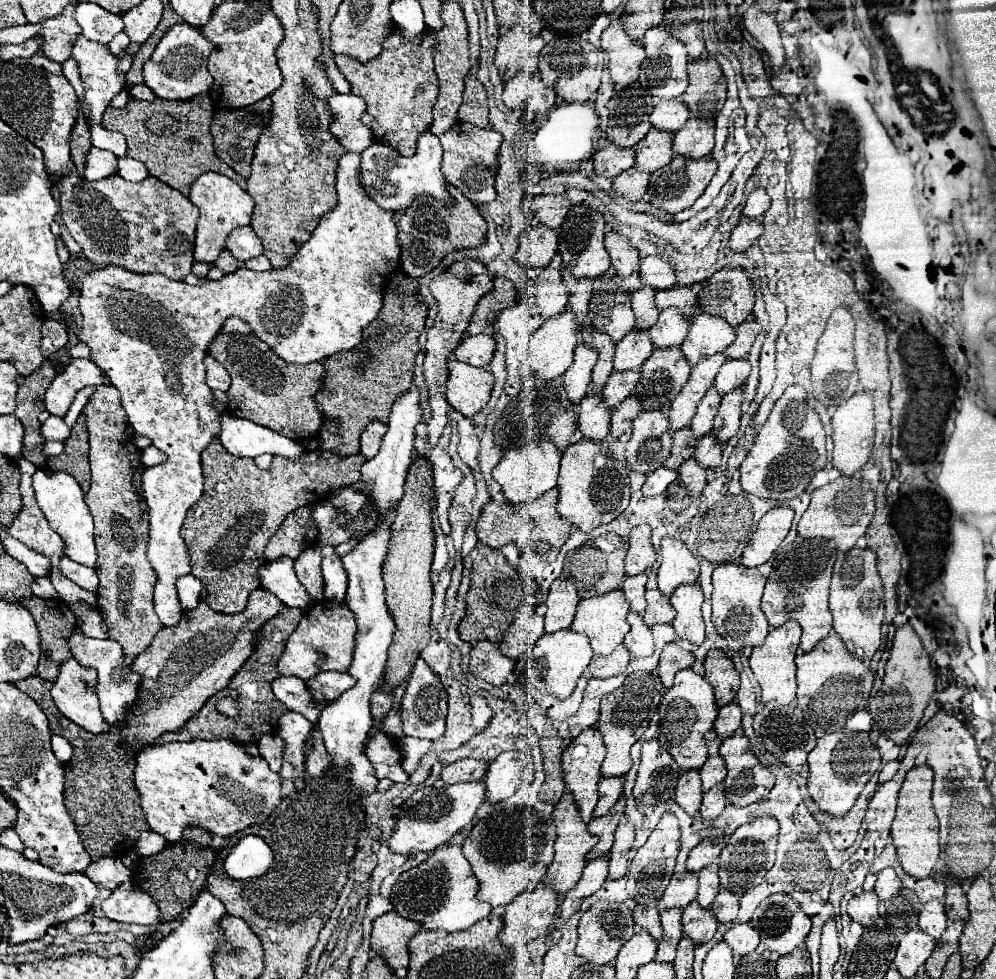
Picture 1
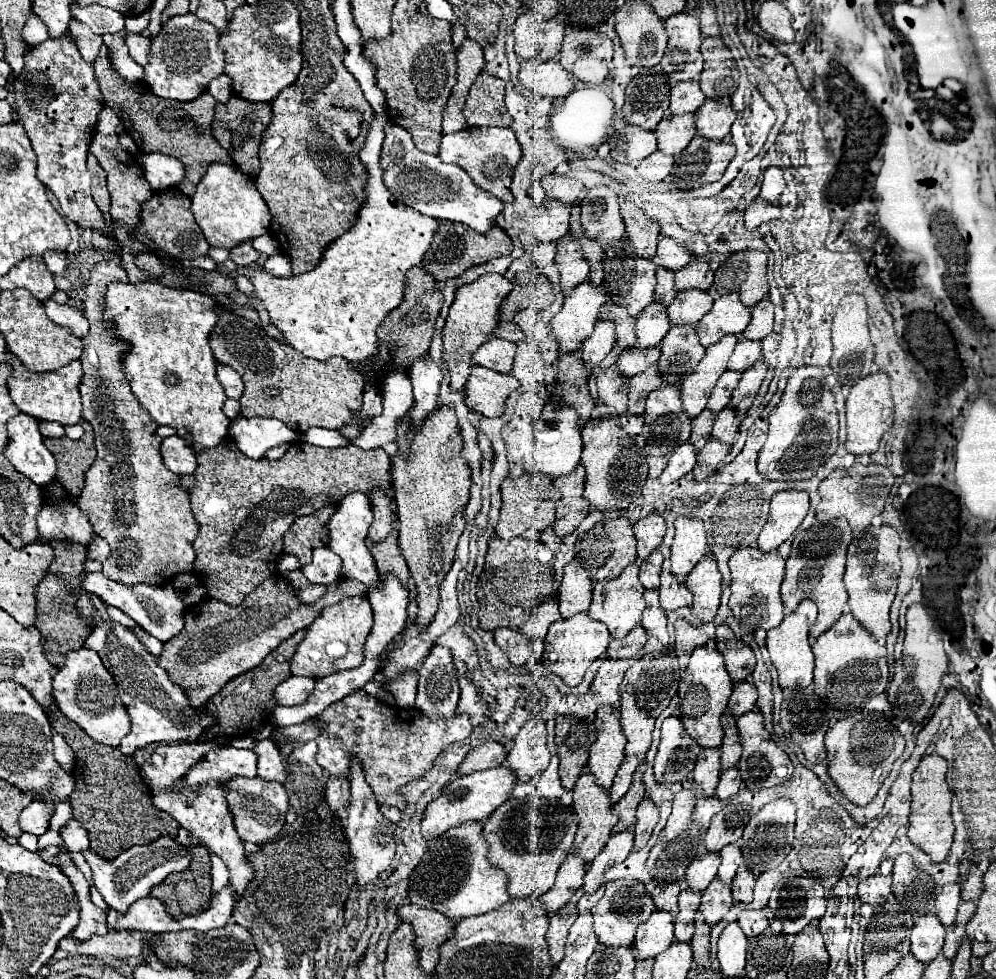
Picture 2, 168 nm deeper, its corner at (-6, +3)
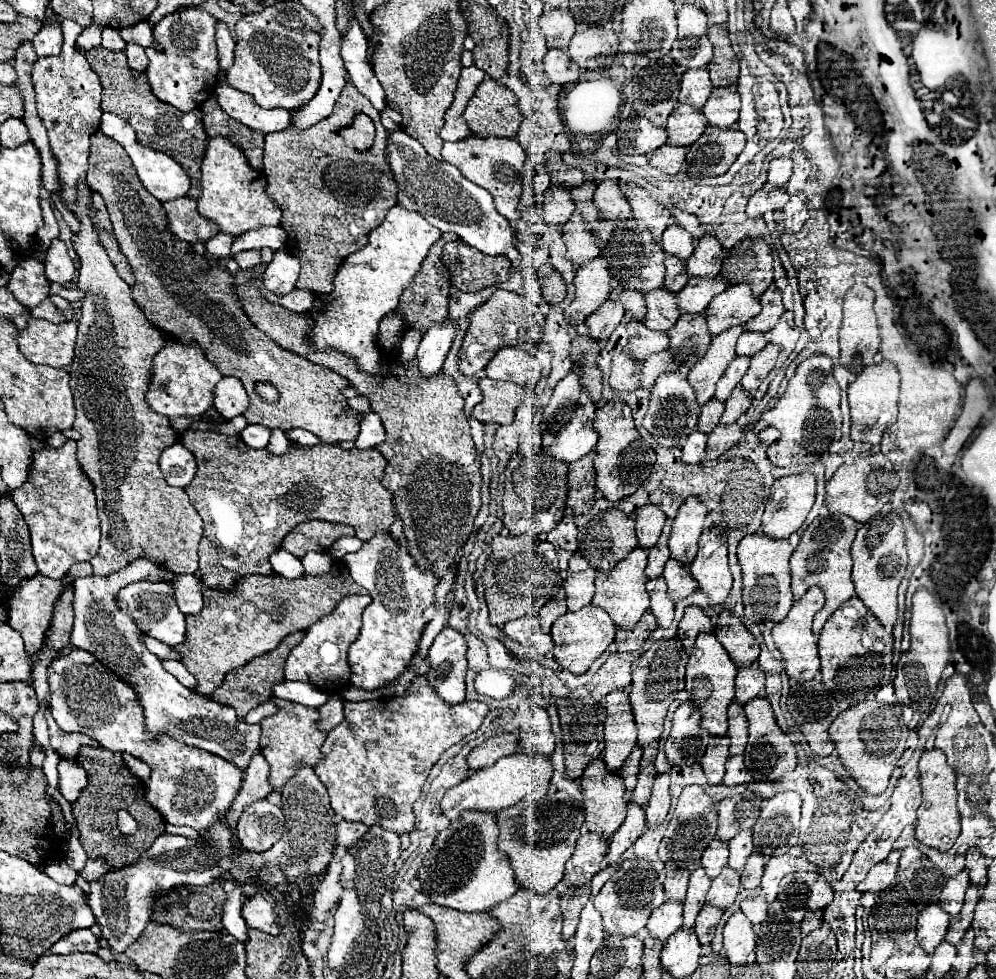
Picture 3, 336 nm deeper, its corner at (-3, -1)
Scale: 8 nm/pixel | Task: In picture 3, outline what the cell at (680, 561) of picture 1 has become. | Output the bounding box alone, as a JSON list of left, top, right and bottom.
[668,498,706,564]

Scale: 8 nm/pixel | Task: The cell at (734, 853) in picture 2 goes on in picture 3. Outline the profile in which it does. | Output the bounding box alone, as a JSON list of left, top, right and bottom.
[728,830,754,870]

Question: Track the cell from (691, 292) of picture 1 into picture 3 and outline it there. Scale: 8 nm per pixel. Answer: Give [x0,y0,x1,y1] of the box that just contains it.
[686,234,724,278]

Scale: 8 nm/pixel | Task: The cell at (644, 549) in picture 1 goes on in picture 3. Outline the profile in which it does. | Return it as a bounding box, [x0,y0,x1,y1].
[636,506,666,550]

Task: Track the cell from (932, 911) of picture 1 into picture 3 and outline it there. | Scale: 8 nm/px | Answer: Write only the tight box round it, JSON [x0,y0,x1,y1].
[940,872,968,916]

